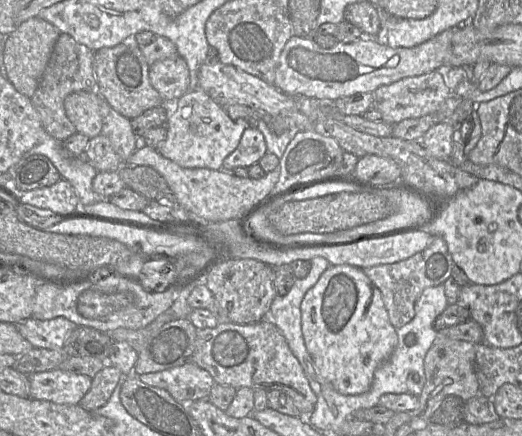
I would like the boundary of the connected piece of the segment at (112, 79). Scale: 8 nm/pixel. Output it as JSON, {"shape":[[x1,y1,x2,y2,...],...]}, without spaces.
{"shape":[[132,40,94,52,93,70,97,80,98,93,116,112,130,120,146,110,165,103,151,85,149,68,150,65,145,60,141,48]]}

